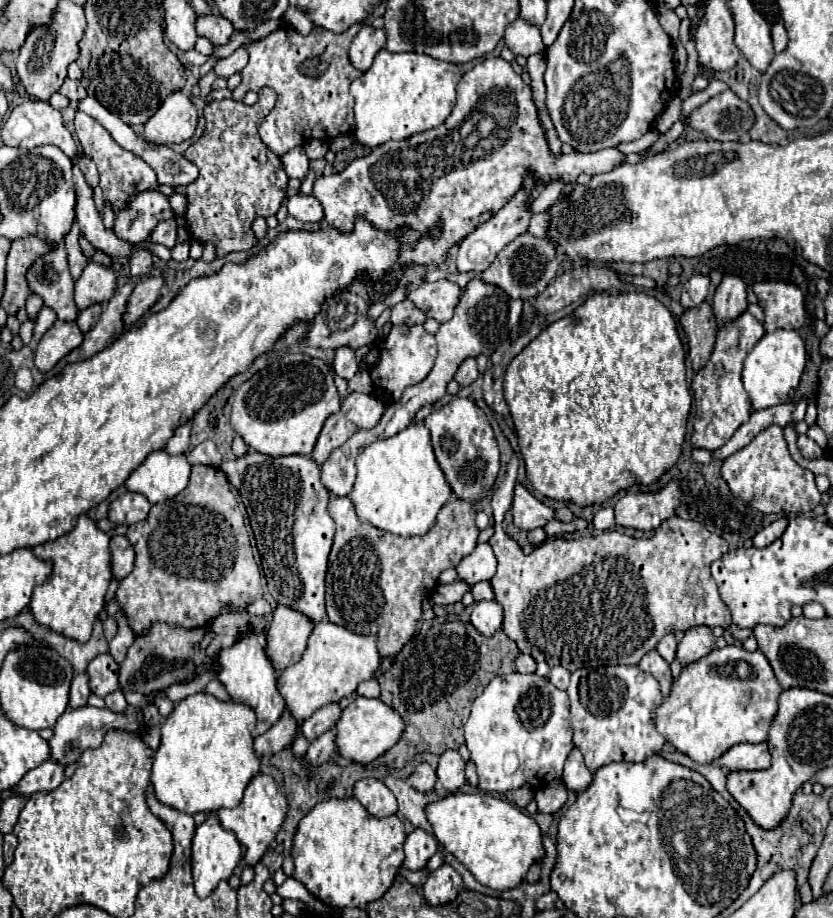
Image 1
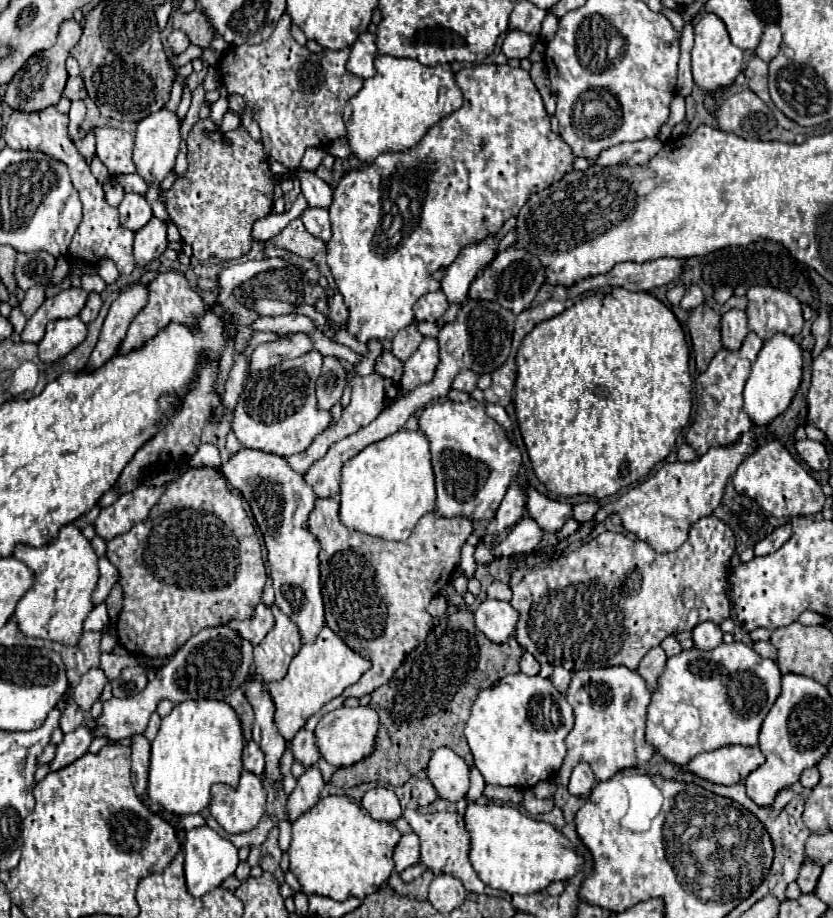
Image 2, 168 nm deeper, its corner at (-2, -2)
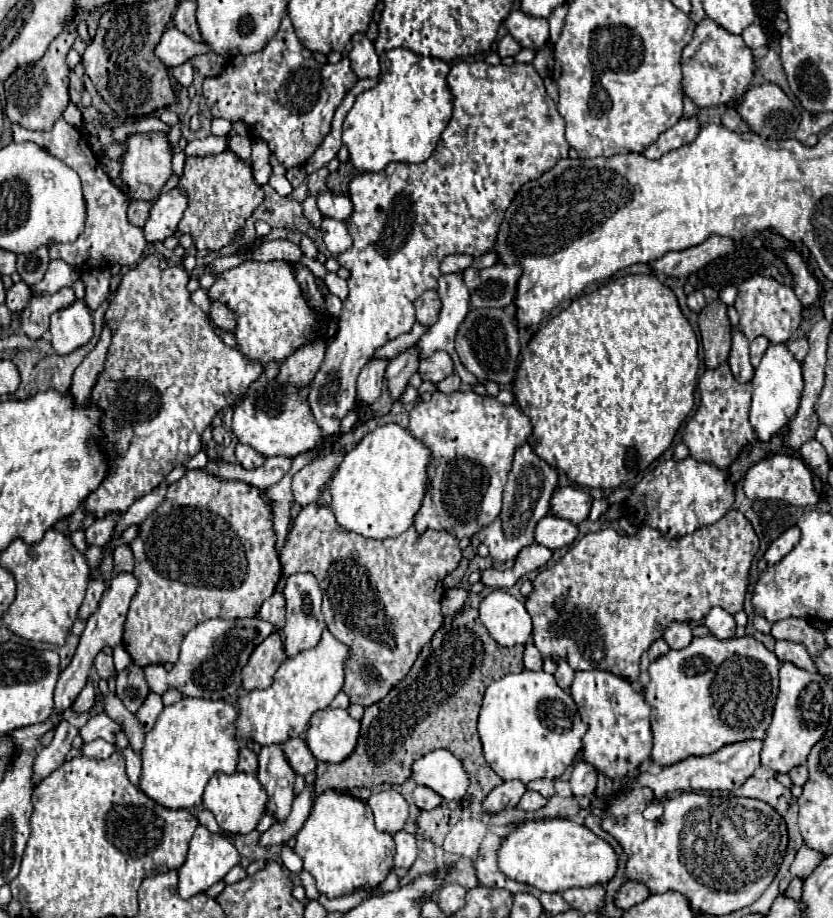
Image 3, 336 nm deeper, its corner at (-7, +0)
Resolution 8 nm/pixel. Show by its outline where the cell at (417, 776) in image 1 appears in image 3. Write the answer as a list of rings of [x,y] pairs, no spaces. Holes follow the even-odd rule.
[[[417,786],[413,790],[413,800],[415,800],[415,804],[417,804],[419,810],[433,810],[433,808],[437,808],[441,804],[443,798],[439,798],[439,794],[435,794],[427,786]]]

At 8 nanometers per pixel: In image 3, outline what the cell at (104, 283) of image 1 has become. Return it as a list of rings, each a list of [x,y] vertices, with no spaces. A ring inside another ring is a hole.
[[[63,288],[55,294],[47,296],[31,296],[29,306],[21,312],[21,330],[31,338],[37,340],[49,330],[49,316],[55,310],[63,310],[75,302],[75,292],[71,288]]]

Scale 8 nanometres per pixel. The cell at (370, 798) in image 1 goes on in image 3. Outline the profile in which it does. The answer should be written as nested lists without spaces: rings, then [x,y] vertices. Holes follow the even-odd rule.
[[[381,790],[377,794],[371,794],[367,804],[373,810],[377,830],[383,830],[389,834],[403,830],[407,822],[409,806],[397,790]]]

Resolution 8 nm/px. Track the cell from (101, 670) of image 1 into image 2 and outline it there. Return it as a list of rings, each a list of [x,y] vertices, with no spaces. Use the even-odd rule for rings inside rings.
[[[94,668],[94,670],[86,672],[82,676],[80,684],[74,686],[74,690],[72,690],[72,698],[78,704],[78,708],[84,710],[84,712],[90,712],[92,704],[100,698],[104,684],[106,684],[106,676],[100,668]]]

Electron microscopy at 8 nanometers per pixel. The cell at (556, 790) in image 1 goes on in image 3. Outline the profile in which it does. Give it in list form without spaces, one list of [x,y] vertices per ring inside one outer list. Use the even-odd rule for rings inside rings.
[[[527,790],[525,794],[523,794],[523,798],[519,800],[519,808],[521,810],[527,810],[527,812],[535,812],[535,810],[539,810],[539,808],[543,808],[547,804],[547,798],[543,798],[539,792],[533,792],[533,790]]]

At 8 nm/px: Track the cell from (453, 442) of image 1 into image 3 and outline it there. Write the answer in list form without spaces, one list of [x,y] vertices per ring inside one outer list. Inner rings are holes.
[[[433,392],[429,402],[419,402],[411,410],[411,422],[409,432],[425,442],[433,452],[433,472],[429,482],[429,492],[423,498],[423,506],[415,516],[415,528],[417,532],[423,532],[427,528],[433,530],[445,530],[459,540],[465,536],[473,536],[483,526],[491,524],[497,514],[501,512],[501,494],[503,486],[507,482],[507,474],[511,470],[511,462],[515,456],[515,450],[523,444],[527,444],[527,438],[531,436],[531,420],[521,412],[517,404],[501,404],[497,398],[483,398],[479,394],[471,392]]]

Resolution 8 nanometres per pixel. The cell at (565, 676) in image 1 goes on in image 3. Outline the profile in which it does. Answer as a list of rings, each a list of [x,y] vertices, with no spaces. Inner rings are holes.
[[[559,662],[559,668],[557,668],[557,672],[555,672],[555,680],[557,680],[557,684],[559,684],[565,692],[569,692],[569,688],[571,688],[573,674],[575,674],[575,670],[571,670],[571,666],[569,666],[567,662]]]

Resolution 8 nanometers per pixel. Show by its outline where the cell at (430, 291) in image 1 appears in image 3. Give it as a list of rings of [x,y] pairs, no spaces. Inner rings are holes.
[[[427,290],[423,292],[417,302],[415,302],[415,314],[417,314],[417,322],[431,326],[435,324],[435,318],[439,318],[439,294],[437,290]]]

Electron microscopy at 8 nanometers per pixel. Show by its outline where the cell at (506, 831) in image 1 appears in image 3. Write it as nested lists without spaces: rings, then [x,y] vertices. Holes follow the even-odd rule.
[[[567,818],[513,822],[513,830],[503,838],[499,846],[497,862],[499,870],[509,880],[533,886],[543,892],[565,892],[567,888],[575,886],[605,884],[617,870],[615,850],[583,824]]]

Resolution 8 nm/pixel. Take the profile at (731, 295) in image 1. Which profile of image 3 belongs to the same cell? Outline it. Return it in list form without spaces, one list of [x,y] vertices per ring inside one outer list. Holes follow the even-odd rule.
[[[737,326],[737,330],[733,330],[733,344],[731,344],[731,352],[729,352],[729,366],[733,376],[739,382],[749,382],[753,378],[753,366],[749,362],[749,340],[743,334],[741,326]]]

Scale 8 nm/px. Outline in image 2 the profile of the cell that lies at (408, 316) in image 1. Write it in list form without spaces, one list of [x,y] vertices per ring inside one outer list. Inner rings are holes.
[[[410,324],[410,328],[404,328],[402,332],[398,332],[398,336],[394,336],[392,340],[392,354],[398,358],[398,360],[406,360],[410,358],[416,348],[420,346],[420,342],[424,340],[424,336],[418,332],[416,324]]]

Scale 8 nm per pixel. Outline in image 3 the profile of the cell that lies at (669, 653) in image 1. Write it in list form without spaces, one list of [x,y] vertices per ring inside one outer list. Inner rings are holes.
[[[671,622],[671,626],[663,632],[663,640],[669,644],[669,648],[681,650],[693,640],[691,626],[687,622]]]

